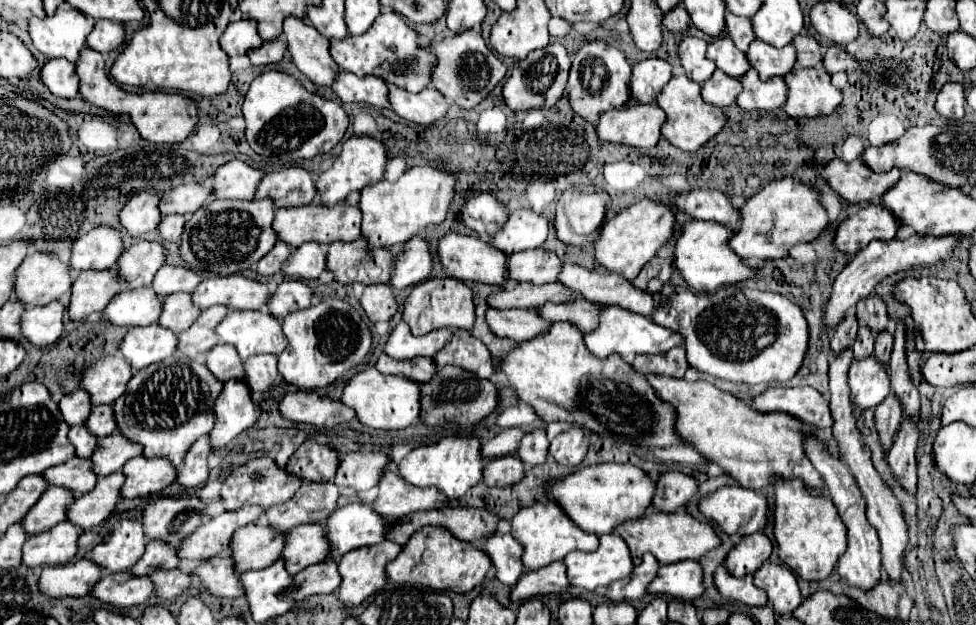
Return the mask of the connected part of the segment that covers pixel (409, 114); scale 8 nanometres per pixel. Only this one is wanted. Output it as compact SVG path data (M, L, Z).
M388 88L390 90L390 100L392 100L392 110L420 126L430 126L432 122L444 118L448 114L448 102L436 88L426 88L420 94L410 94L402 92L400 88Z

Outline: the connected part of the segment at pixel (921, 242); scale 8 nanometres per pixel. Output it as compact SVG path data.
M914 232L912 234L898 234L896 238L892 240L886 240L886 242L880 242L880 240L874 240L870 242L864 250L860 250L854 260L838 274L838 278L834 280L832 284L832 294L830 294L830 300L828 300L828 306L826 306L826 312L824 312L824 328L828 332L832 332L846 316L846 312L850 308L856 306L858 300L862 298L868 298L876 284L884 278L884 276L890 276L890 274L896 274L898 270L906 270L906 268L912 268L916 264L920 266L926 266L926 264L936 264L936 260L942 260L944 256L948 256L948 252L952 252L952 248L956 246L956 238L954 236L944 236L944 238L932 238L932 236L916 236Z

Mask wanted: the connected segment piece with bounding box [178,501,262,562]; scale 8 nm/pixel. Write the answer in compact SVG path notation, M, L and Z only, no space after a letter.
M204 501L205 509L203 515L201 516L201 525L200 528L196 528L196 532L192 532L192 536L188 536L180 546L178 546L178 558L186 558L186 560L208 560L212 556L218 556L218 554L226 554L228 552L228 540L232 538L232 532L240 526L246 526L250 522L254 522L262 508L256 508L256 506L244 506L236 512L224 512L222 502L212 502L211 504L208 501Z

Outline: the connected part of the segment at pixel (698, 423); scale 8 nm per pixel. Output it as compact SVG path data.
M646 376L646 380L652 388L656 388L656 396L674 408L674 426L678 436L696 452L700 452L702 458L718 464L724 474L728 474L740 486L770 486L772 474L780 474L802 478L812 494L824 492L824 482L820 480L820 474L816 472L808 456L804 456L804 430L810 432L806 424L800 424L798 420L792 420L792 416L784 416L782 412L756 412L748 404L736 400L736 396L718 390L714 384L704 380L688 382L682 378L676 380L664 376Z

